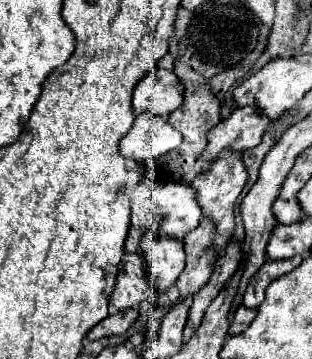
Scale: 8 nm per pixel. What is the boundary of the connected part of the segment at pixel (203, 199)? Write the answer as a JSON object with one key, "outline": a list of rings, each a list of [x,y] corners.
{"outline":[[[221,152],[219,158],[215,160],[215,164],[205,170],[203,174],[199,174],[195,180],[193,180],[193,188],[195,188],[195,194],[197,194],[197,202],[203,210],[203,214],[207,218],[211,218],[217,226],[217,238],[215,238],[215,248],[217,250],[223,250],[227,244],[229,244],[229,238],[233,236],[233,230],[235,230],[235,212],[233,212],[233,206],[235,206],[235,200],[239,198],[245,182],[247,182],[247,168],[243,164],[243,158],[241,158],[241,152]]]}

